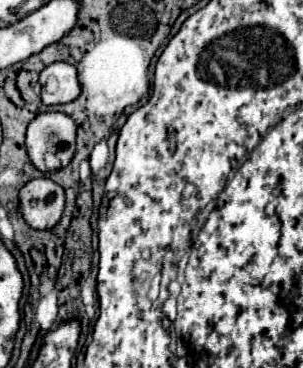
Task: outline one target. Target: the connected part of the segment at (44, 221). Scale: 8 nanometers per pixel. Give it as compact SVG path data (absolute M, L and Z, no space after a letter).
M41 177L31 179L19 191L19 211L33 229L51 229L61 219L65 191L55 181Z

